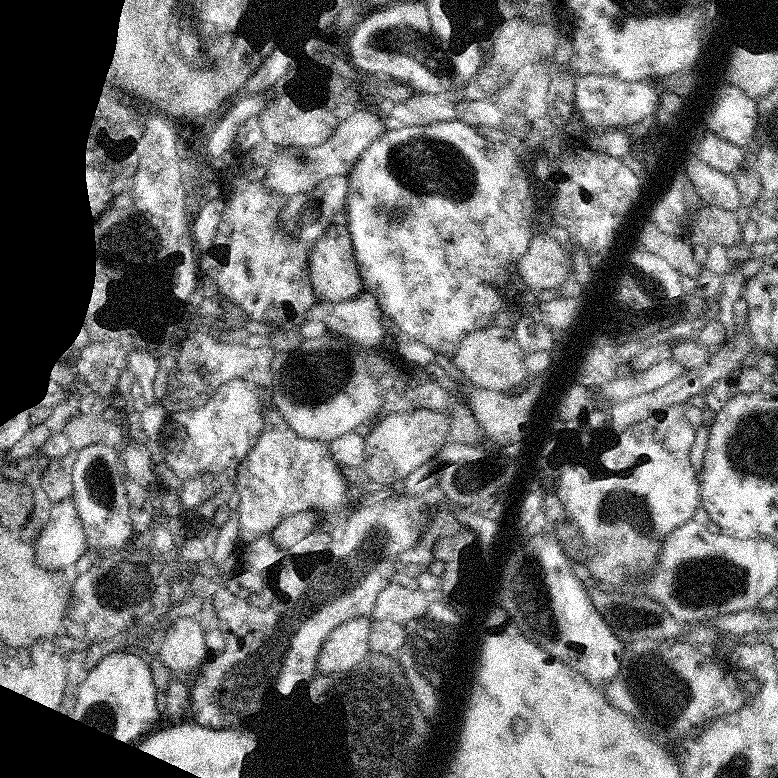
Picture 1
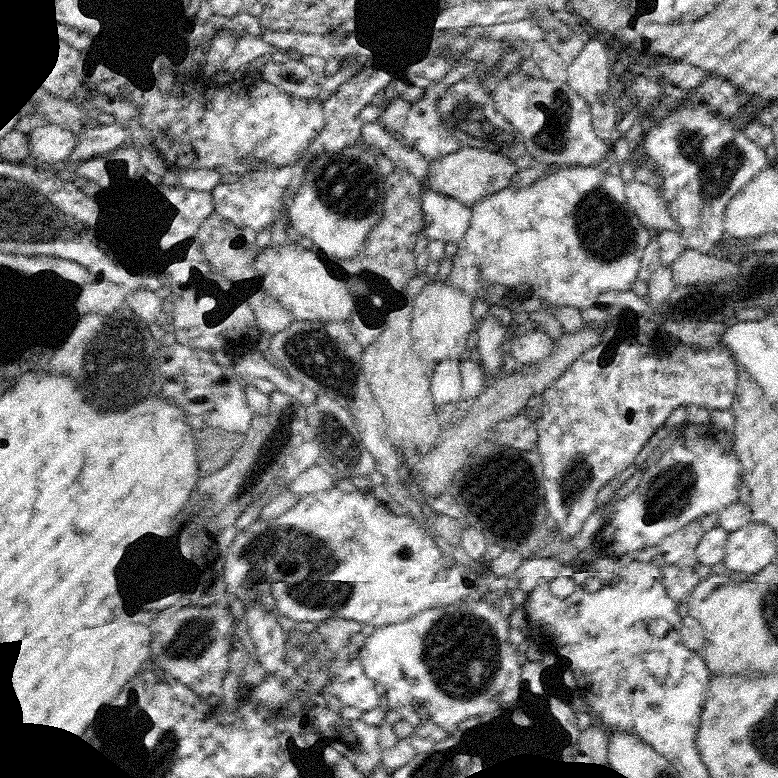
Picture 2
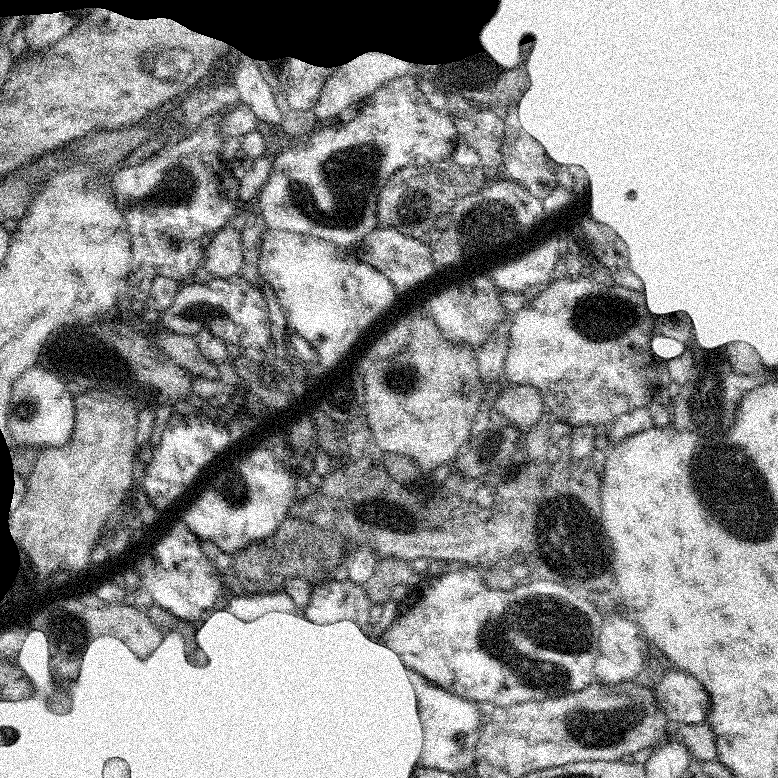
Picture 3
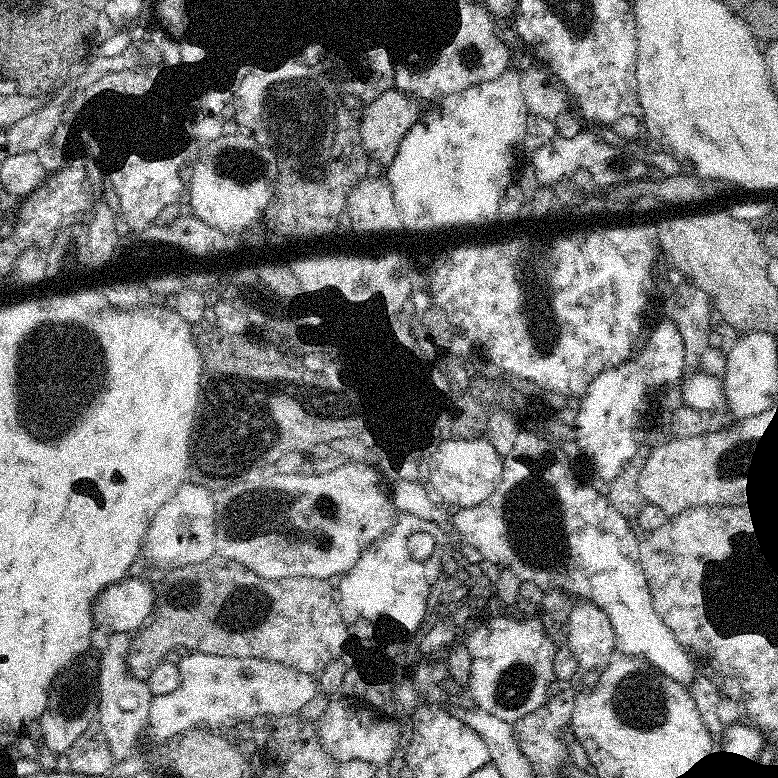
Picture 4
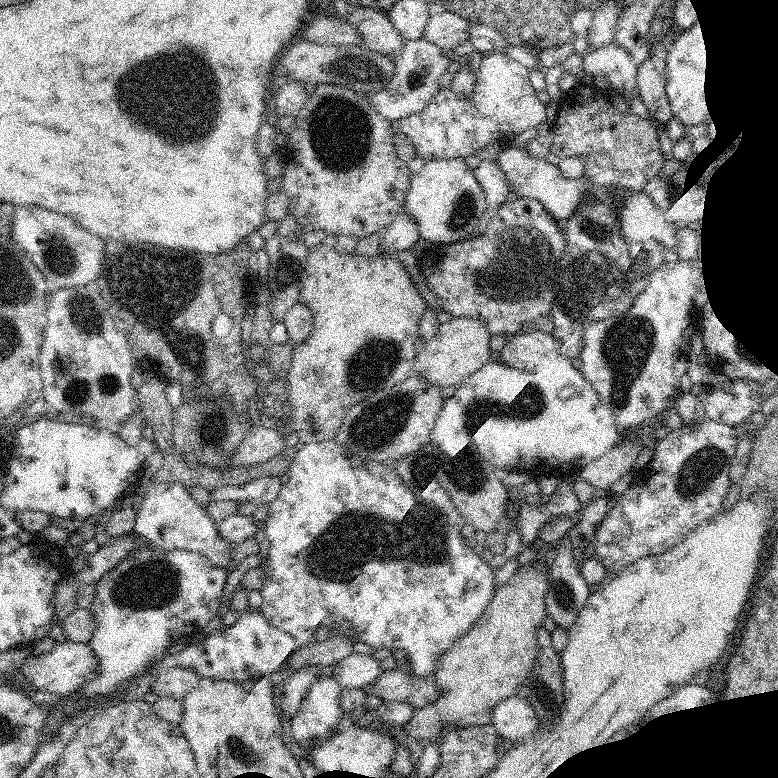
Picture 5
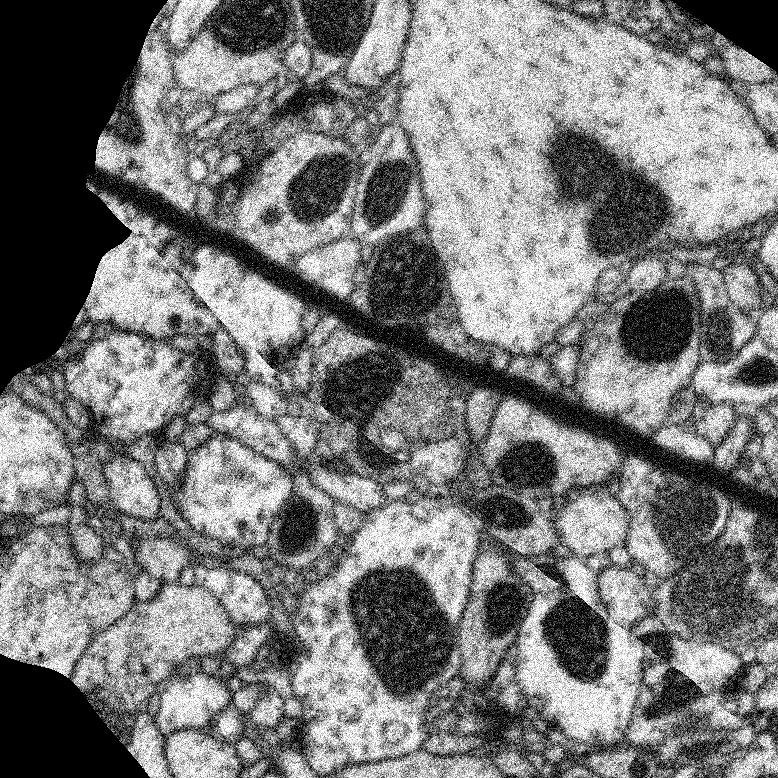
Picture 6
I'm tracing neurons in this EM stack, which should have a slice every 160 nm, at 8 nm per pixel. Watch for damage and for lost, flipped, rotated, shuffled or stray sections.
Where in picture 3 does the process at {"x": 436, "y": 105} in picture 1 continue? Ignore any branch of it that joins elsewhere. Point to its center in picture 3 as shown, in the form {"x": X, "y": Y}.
{"x": 224, "y": 257}

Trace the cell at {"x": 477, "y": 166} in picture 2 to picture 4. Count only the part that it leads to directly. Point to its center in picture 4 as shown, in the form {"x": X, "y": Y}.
{"x": 383, "y": 127}

